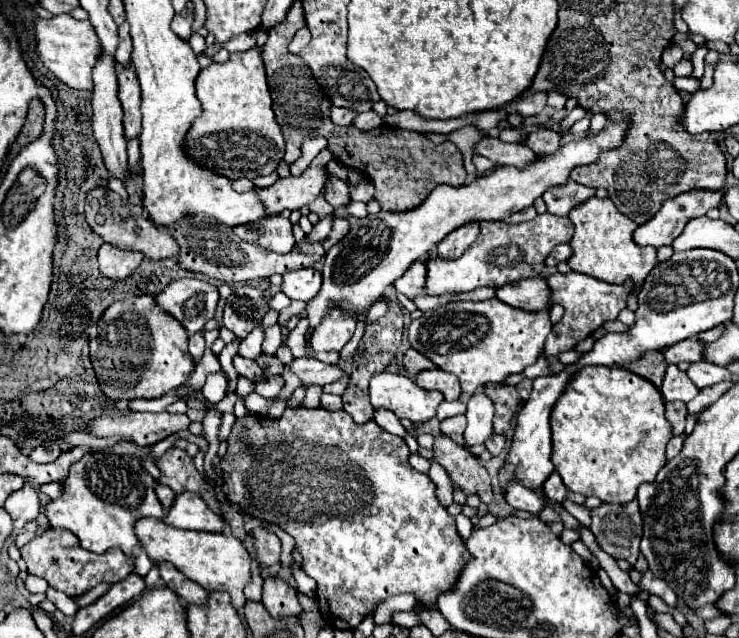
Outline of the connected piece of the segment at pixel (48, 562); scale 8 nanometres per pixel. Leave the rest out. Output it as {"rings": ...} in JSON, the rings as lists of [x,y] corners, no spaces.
{"rings":[[[47,530],[43,536],[33,538],[21,548],[21,556],[27,562],[27,572],[35,576],[43,576],[49,586],[65,592],[67,596],[75,598],[85,594],[87,590],[95,588],[101,582],[113,584],[125,578],[125,574],[133,572],[133,564],[121,554],[121,550],[109,550],[107,554],[93,554],[85,548],[81,548],[77,536],[73,536],[69,530]]]}

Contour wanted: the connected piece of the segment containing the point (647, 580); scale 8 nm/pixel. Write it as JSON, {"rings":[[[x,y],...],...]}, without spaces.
{"rings":[[[649,570],[643,572],[641,582],[639,582],[639,588],[641,588],[643,592],[647,592],[647,594],[659,596],[659,598],[661,598],[667,606],[671,606],[671,608],[677,606],[677,594],[665,584],[665,580],[653,576],[653,572],[649,572]]]}

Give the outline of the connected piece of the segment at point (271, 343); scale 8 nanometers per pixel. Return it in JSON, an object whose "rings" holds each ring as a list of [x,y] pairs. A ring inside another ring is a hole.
{"rings":[[[277,326],[265,330],[265,342],[263,342],[263,354],[275,354],[281,344],[281,330]]]}

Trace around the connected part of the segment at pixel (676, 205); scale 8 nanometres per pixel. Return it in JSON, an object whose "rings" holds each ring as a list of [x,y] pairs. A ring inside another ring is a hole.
{"rings":[[[689,190],[669,198],[663,202],[661,210],[649,218],[649,222],[635,230],[633,240],[639,246],[667,246],[677,238],[677,234],[681,234],[691,218],[705,216],[711,208],[721,204],[721,198],[723,194],[719,190]]]}

